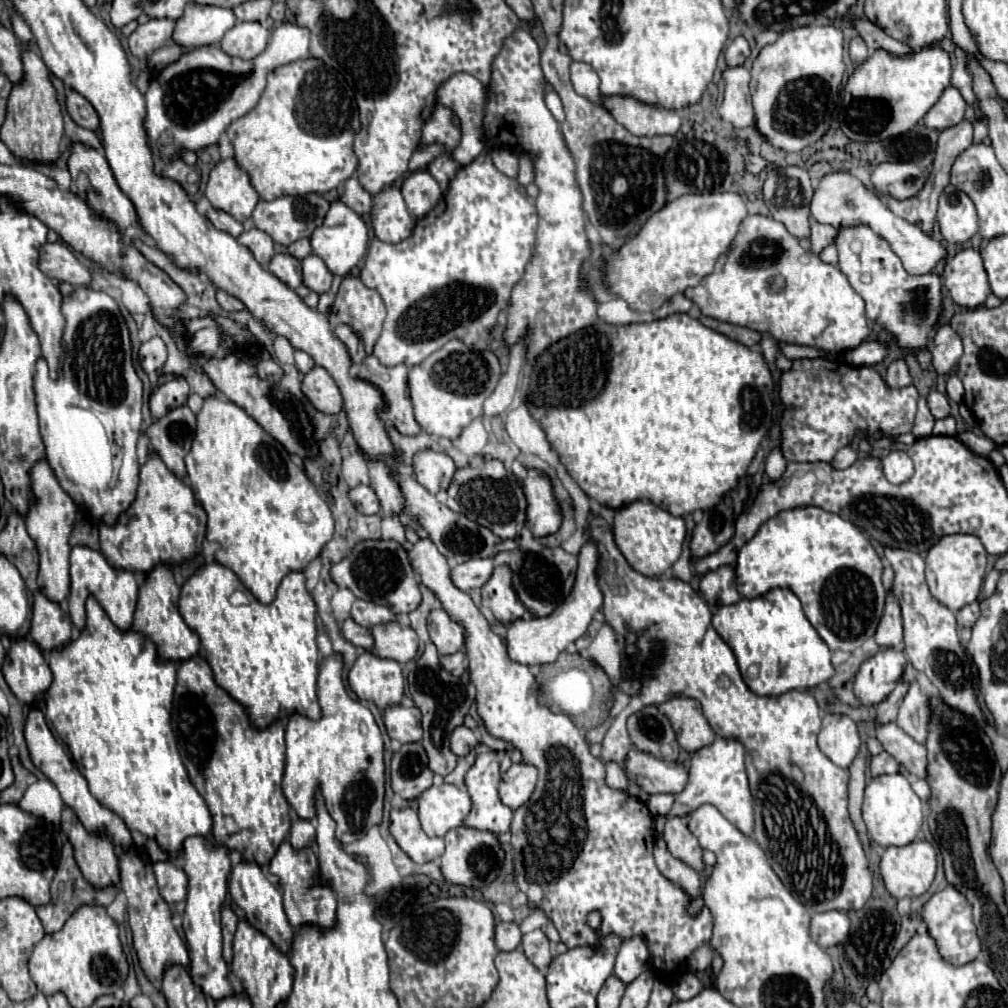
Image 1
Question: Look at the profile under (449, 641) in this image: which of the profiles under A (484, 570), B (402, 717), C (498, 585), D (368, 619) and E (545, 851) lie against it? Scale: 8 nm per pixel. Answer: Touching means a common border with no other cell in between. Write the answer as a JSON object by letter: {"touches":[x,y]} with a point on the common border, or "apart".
{"A":"apart","B":"apart","C":"apart","D":"apart","E":{"touches":[457,622]}}

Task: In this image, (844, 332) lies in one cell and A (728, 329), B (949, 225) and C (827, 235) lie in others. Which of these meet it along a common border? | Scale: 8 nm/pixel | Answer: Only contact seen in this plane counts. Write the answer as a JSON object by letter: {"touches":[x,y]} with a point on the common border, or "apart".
{"A":{"touches":[730,322]},"B":"apart","C":{"touches":[811,249]}}

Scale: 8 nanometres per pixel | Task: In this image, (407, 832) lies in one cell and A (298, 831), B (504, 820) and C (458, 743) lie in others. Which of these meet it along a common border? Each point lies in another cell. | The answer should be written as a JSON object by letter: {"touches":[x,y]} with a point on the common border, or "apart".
{"A":"apart","B":"apart","C":"apart"}

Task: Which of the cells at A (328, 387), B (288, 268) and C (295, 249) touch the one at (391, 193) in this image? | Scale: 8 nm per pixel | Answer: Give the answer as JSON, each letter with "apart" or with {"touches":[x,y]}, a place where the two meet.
{"A":"apart","B":"apart","C":"apart"}

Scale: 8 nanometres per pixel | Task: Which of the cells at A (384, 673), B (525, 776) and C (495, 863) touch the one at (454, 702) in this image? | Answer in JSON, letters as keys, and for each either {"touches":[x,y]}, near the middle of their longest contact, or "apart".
{"A":{"touches":[405,685]},"B":"apart","C":"apart"}

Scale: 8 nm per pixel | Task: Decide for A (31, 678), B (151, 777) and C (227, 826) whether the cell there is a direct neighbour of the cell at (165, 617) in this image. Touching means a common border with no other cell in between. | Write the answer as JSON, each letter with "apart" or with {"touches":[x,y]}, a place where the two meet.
{"A":"apart","B":{"touches":[155,647]},"C":{"touches":[188,658]}}

